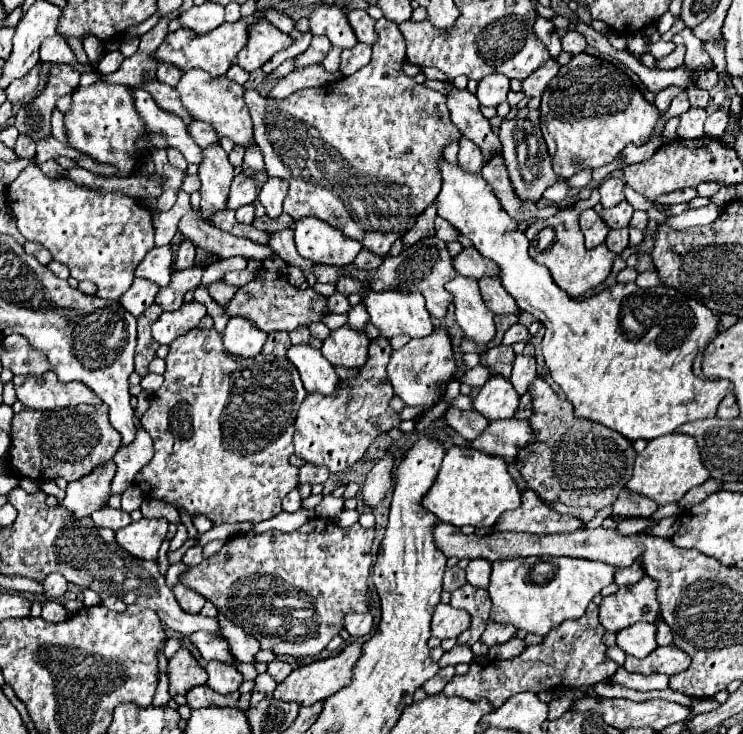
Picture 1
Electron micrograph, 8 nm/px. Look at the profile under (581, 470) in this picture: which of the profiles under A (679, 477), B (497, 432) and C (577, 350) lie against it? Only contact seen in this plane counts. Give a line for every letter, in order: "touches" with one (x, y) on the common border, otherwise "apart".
A: touches (632, 470)
B: touches (528, 444)
C: touches (596, 422)

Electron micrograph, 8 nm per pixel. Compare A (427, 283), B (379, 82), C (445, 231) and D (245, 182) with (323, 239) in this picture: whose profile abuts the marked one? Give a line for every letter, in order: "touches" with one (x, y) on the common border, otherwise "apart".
A: touches (332, 264)
B: touches (332, 227)
C: apart
D: apart

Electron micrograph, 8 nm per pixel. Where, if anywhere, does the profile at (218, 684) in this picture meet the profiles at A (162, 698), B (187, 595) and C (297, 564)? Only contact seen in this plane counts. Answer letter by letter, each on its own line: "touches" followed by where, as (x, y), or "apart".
A: apart
B: apart
C: apart

